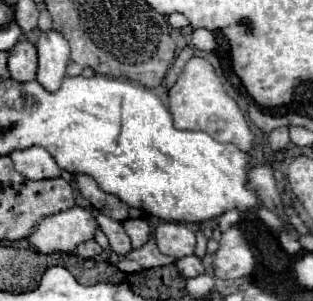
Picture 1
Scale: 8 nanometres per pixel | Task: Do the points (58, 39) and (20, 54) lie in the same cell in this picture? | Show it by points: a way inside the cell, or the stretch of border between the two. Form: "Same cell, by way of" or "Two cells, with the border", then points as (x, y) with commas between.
Two cells, with the border (35, 44), (38, 55), (36, 79)

